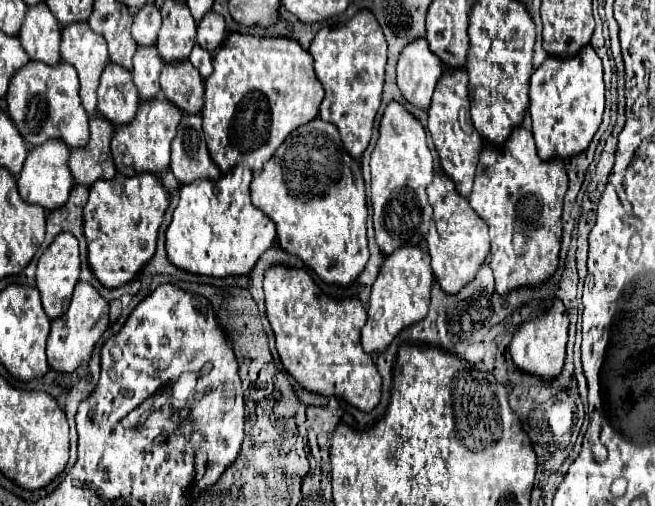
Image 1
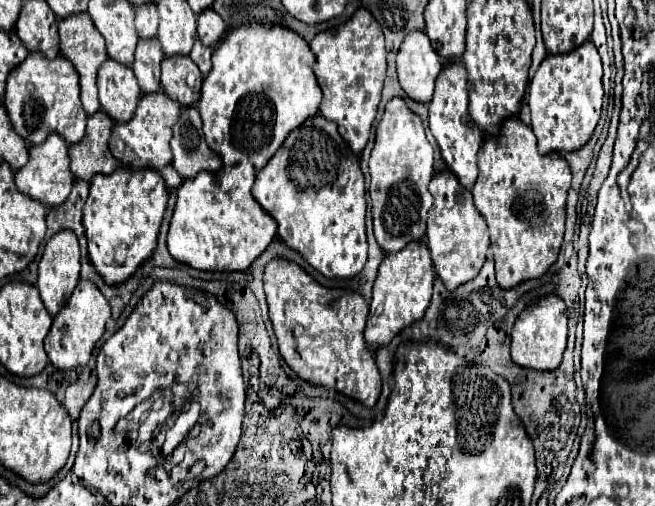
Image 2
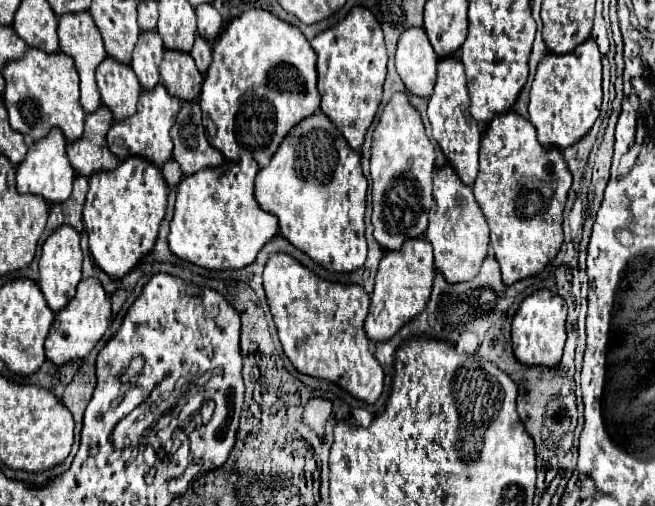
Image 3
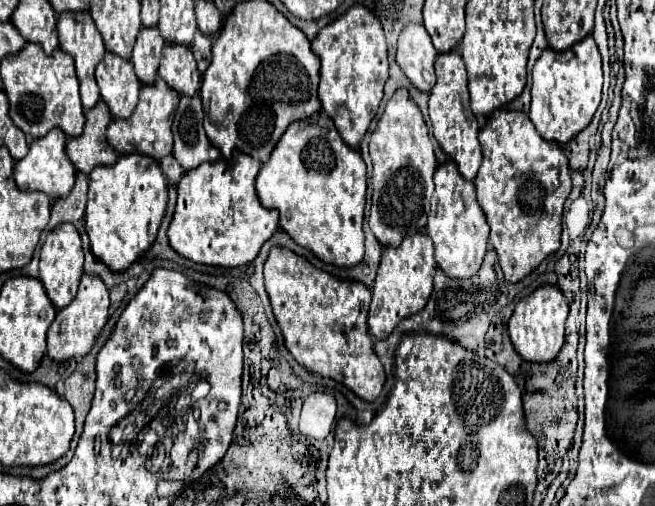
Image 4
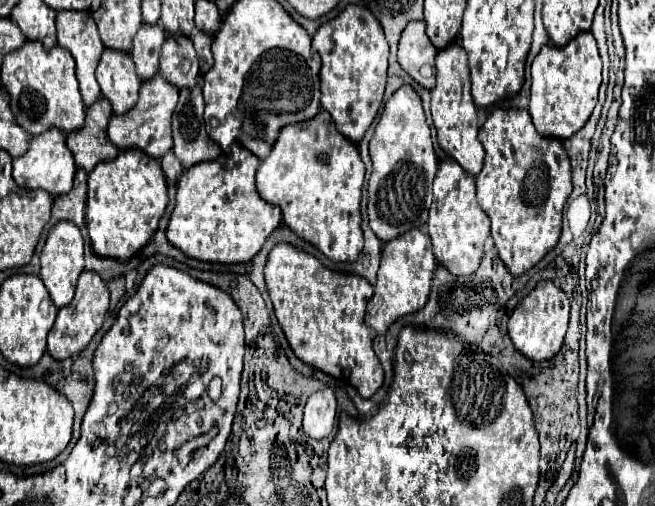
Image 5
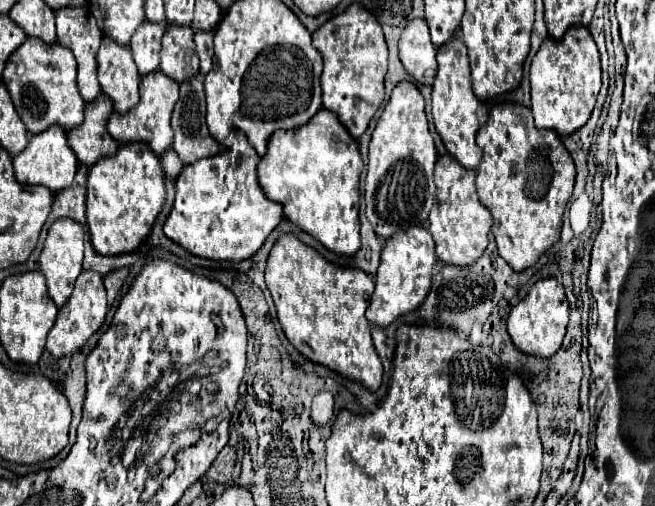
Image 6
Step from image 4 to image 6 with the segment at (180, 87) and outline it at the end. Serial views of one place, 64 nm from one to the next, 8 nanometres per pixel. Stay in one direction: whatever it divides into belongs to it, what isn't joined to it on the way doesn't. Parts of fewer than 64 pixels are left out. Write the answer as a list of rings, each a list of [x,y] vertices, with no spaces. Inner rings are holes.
[[[166,26],[160,48],[160,70],[176,82],[190,80],[198,74],[194,30],[190,26]]]

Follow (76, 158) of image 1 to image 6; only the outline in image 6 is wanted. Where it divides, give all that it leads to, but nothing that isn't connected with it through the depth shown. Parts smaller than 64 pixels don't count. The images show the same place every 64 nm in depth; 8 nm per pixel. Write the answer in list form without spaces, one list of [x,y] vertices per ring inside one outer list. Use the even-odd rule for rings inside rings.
[[[98,94],[84,108],[84,122],[68,130],[68,142],[80,164],[92,166],[98,158],[116,154],[120,144],[106,130],[112,112],[112,100],[106,94]]]

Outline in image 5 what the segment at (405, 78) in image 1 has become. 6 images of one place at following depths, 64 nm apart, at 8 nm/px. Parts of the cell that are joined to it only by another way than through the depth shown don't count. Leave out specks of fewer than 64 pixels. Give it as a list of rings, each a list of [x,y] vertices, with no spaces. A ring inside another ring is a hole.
[[[422,20],[408,22],[400,38],[398,62],[420,86],[428,90],[434,88],[436,82],[434,58],[436,58],[436,48],[432,46],[426,34],[426,24]]]

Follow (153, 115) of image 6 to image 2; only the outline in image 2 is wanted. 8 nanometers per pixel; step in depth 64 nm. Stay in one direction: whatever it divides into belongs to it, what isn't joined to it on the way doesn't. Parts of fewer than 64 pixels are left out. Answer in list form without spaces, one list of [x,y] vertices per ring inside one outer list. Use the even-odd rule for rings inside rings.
[[[158,90],[154,94],[144,94],[138,102],[138,108],[134,116],[128,122],[114,124],[112,136],[110,136],[110,152],[122,166],[130,168],[154,168],[162,170],[162,166],[168,166],[172,162],[172,150],[170,150],[170,138],[172,138],[172,126],[176,124],[180,116],[180,104],[164,90]]]

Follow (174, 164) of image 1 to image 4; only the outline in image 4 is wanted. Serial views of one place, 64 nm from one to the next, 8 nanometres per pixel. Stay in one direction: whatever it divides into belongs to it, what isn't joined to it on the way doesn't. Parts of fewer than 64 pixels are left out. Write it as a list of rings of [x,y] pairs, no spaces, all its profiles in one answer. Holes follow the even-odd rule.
[[[180,96],[180,104],[172,122],[174,158],[184,170],[192,170],[202,162],[220,158],[220,150],[208,140],[202,128],[202,100],[200,96]]]

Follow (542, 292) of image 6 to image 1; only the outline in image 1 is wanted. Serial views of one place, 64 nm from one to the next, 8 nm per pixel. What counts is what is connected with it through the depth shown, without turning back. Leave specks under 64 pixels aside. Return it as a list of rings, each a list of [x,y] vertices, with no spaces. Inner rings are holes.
[[[556,298],[554,306],[550,310],[546,310],[540,318],[528,320],[516,328],[508,350],[510,350],[514,364],[520,370],[524,370],[528,374],[536,374],[540,378],[556,378],[564,364],[566,342],[568,342],[568,316],[566,316],[566,308],[564,308],[562,300]]]

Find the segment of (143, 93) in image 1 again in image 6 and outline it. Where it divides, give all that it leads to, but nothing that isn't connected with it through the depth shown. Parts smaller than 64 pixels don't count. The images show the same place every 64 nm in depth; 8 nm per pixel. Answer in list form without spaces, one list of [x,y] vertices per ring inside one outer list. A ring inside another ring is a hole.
[[[144,20],[130,40],[134,62],[142,76],[158,70],[158,66],[160,66],[158,52],[160,52],[162,34],[164,34],[164,24]]]

